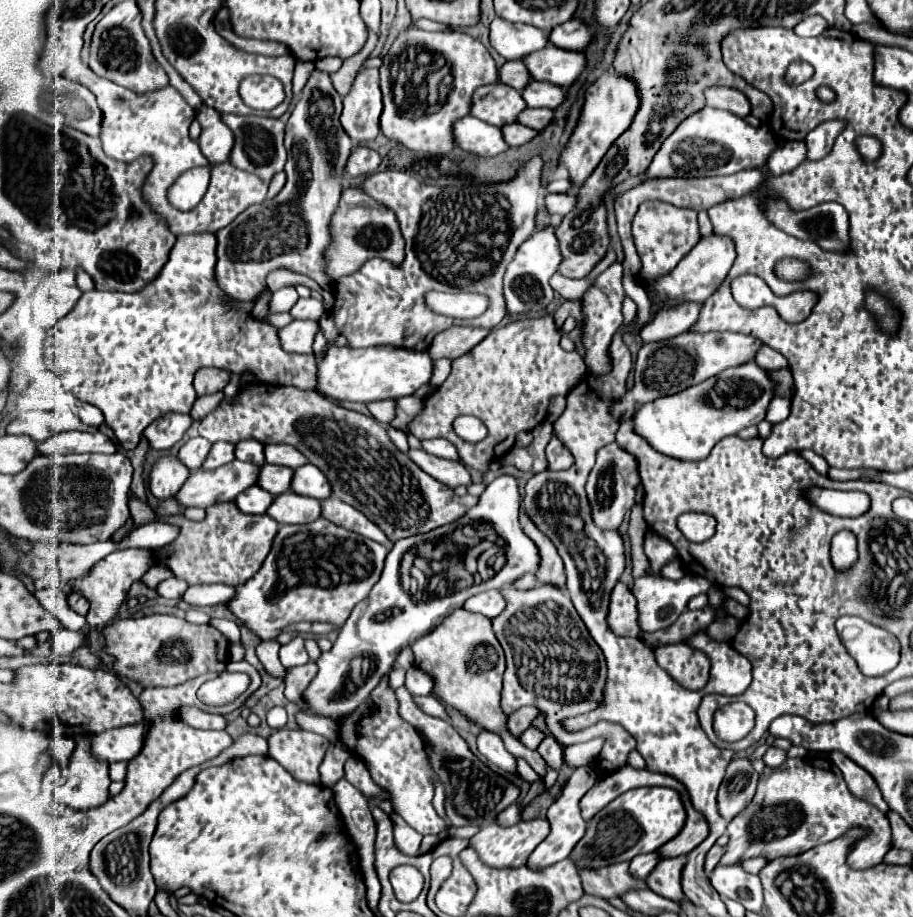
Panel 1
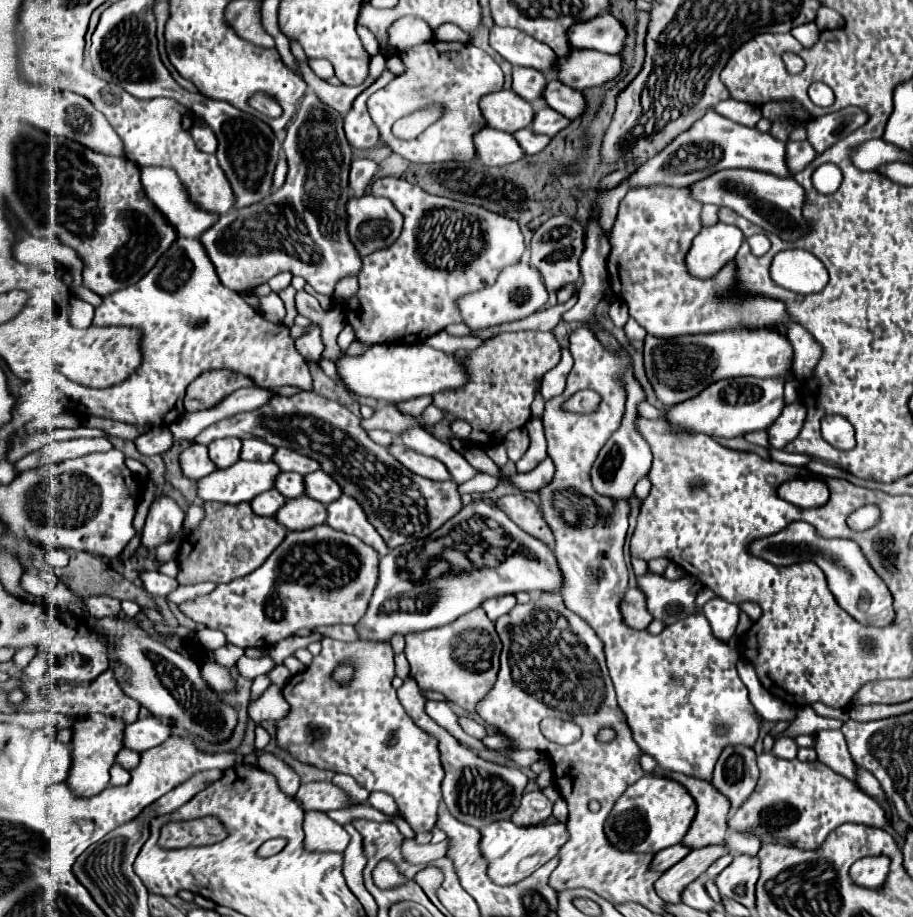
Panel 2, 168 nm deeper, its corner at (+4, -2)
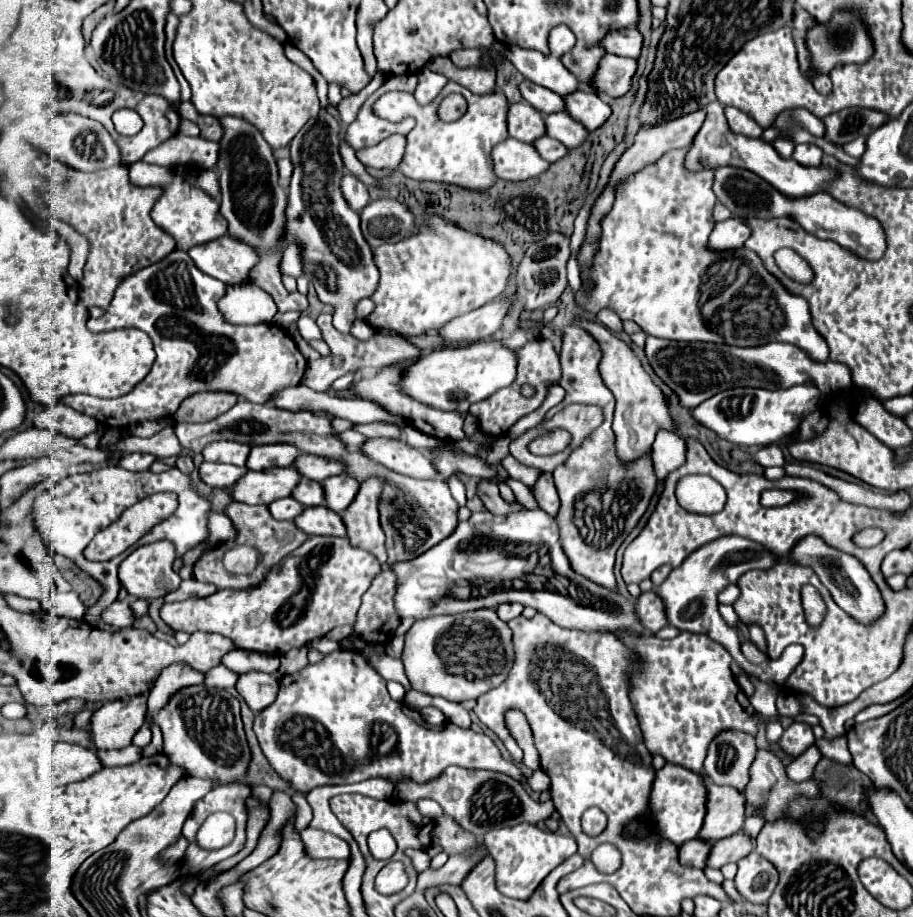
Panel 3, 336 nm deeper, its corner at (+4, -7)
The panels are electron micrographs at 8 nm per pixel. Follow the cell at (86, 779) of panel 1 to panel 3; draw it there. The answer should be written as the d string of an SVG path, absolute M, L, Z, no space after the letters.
M145 696L129 698L125 702L107 702L91 716L89 736L93 748L119 750L127 748L135 732L145 724Z

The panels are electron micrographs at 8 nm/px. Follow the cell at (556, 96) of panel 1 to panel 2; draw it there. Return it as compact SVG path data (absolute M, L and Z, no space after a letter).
M551 79L545 89L545 101L549 107L565 115L567 119L579 119L587 109L587 99L581 91L567 87L559 79Z

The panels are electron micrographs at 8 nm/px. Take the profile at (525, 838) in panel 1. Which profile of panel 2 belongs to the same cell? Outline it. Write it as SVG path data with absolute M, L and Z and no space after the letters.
M497 821L481 829L481 853L489 863L487 875L497 885L513 885L529 877L537 867L557 857L559 849L567 843L569 831L563 823L541 823L531 827L517 827L513 821Z

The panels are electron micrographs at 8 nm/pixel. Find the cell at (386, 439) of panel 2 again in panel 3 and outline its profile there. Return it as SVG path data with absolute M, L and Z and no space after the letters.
M355 430L341 432L341 440L345 440L345 444L349 444L349 448L361 448L367 442L367 438L361 432L355 432Z

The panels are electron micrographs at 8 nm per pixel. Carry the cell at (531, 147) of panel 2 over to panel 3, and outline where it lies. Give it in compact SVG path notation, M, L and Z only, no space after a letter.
M541 136L539 140L535 140L535 142L533 142L533 148L535 148L535 150L539 152L539 156L545 158L547 162L557 162L559 158L563 158L563 156L569 152L569 148L565 148L561 142L557 142L557 140L549 138L549 136Z

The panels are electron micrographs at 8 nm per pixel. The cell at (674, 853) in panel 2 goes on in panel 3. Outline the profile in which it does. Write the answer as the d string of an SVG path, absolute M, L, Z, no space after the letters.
M689 840L679 848L679 862L691 868L705 868L705 860L709 854L709 844L703 840Z

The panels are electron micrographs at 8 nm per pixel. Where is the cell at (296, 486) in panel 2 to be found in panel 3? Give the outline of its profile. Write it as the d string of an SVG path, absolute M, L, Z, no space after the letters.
M301 478L299 484L293 488L291 498L301 502L303 506L319 506L323 504L323 488L321 482L313 482L309 478Z

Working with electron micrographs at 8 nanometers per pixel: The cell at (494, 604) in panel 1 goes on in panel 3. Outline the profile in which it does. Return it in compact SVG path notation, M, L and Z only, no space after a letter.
M499 604L499 608L497 608L497 616L499 616L503 622L509 622L511 618L519 616L521 610L523 610L521 604Z

